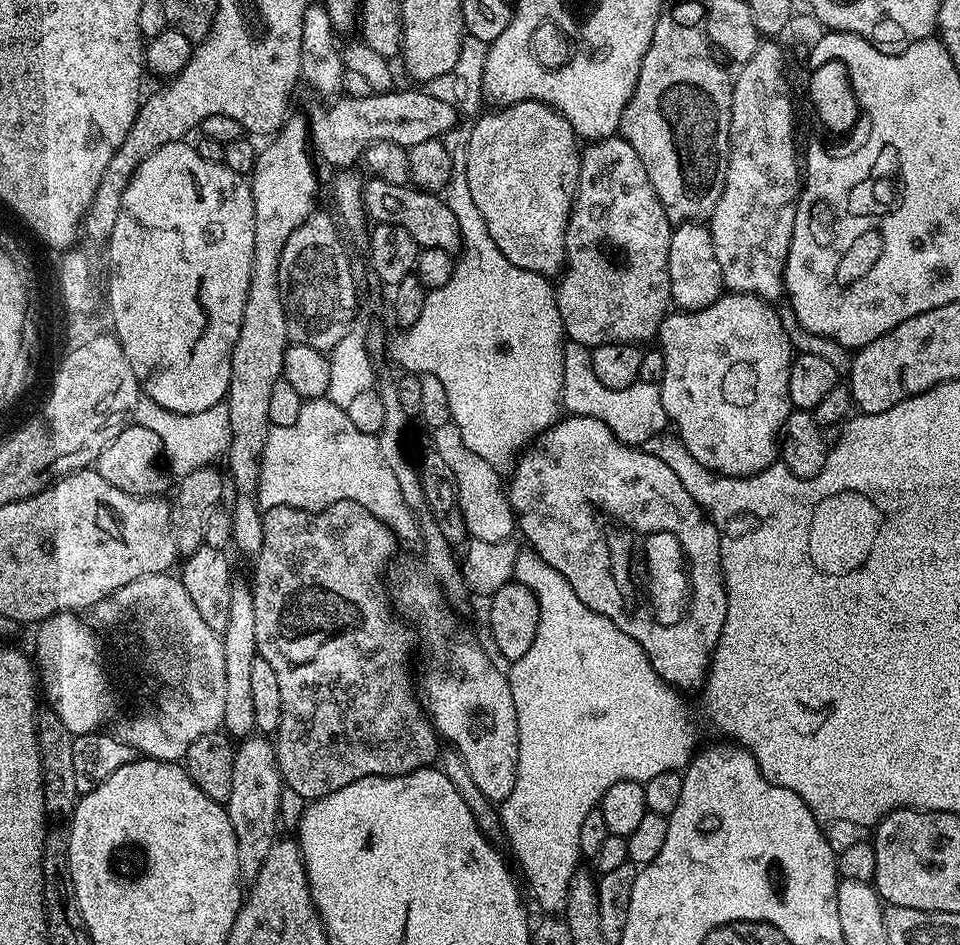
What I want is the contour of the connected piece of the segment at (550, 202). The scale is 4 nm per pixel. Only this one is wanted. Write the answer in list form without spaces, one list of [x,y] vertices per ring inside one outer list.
[[[537,100],[505,104],[488,111],[492,112],[485,111],[473,123],[470,150],[466,154],[466,182],[470,182],[474,206],[478,206],[482,218],[486,218],[486,230],[490,230],[494,246],[498,246],[514,266],[537,272],[539,276],[555,277],[566,263],[566,226],[580,177],[581,149],[576,148],[576,131],[563,114]]]

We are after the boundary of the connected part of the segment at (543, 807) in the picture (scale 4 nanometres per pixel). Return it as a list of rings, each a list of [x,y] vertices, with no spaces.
[[[520,550],[517,554],[517,561],[514,562],[514,580],[517,584],[524,584],[536,596],[538,602],[538,634],[534,634],[534,646],[526,650],[522,658],[511,661],[506,675],[510,682],[510,694],[514,694],[514,710],[516,711],[516,721],[518,722],[518,766],[516,767],[516,777],[514,778],[514,790],[499,805],[498,815],[500,817],[500,828],[508,835],[508,842],[516,854],[516,860],[520,863],[519,871],[524,871],[523,879],[526,881],[526,888],[532,891],[532,896],[536,899],[536,904],[544,914],[563,913],[566,902],[568,901],[568,891],[570,882],[574,874],[578,871],[576,864],[582,860],[579,850],[579,831],[582,822],[586,819],[586,814],[598,807],[600,799],[604,797],[604,792],[614,786],[614,782],[623,780],[639,780],[641,782],[655,778],[663,772],[674,772],[687,768],[689,760],[694,755],[697,747],[696,740],[692,737],[692,728],[688,725],[688,708],[684,705],[684,700],[679,691],[667,684],[660,675],[650,666],[650,658],[642,650],[630,634],[622,634],[610,618],[590,610],[578,594],[566,582],[566,578],[554,566],[542,562],[542,558],[531,550]]]

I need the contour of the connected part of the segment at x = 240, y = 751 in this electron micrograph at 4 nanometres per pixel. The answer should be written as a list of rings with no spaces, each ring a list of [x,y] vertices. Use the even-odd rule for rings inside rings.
[[[253,734],[239,741],[236,748],[236,757],[234,758],[234,790],[230,790],[230,798],[226,805],[228,809],[228,817],[230,818],[230,826],[234,826],[234,838],[238,842],[238,866],[240,867],[241,877],[245,881],[251,882],[255,880],[258,870],[262,870],[262,862],[266,862],[266,854],[270,854],[270,846],[276,843],[278,833],[276,833],[276,823],[280,820],[280,788],[282,792],[282,781],[280,779],[280,767],[276,761],[276,749],[271,739],[265,738],[260,734]]]

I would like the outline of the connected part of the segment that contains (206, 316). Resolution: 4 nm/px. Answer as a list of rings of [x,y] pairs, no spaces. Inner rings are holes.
[[[188,142],[167,144],[154,150],[134,170],[126,194],[122,194],[122,206],[118,210],[118,222],[114,222],[112,235],[106,241],[108,248],[108,312],[112,315],[112,328],[116,340],[122,346],[130,366],[138,378],[143,395],[150,397],[168,412],[189,416],[202,414],[202,410],[216,408],[227,397],[230,386],[232,351],[238,342],[238,330],[242,330],[242,310],[246,310],[246,294],[250,290],[250,274],[254,266],[254,198],[251,183],[245,177],[230,170],[223,162],[206,162],[195,146]]]

